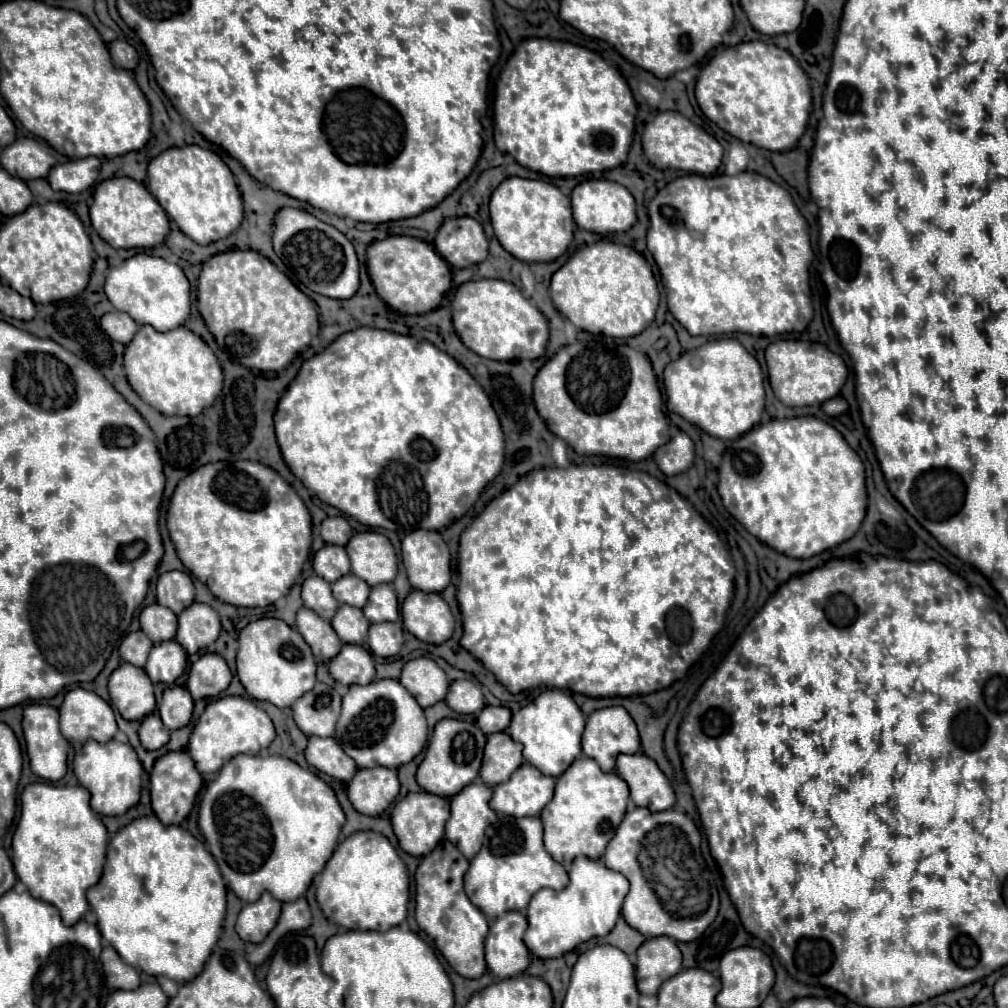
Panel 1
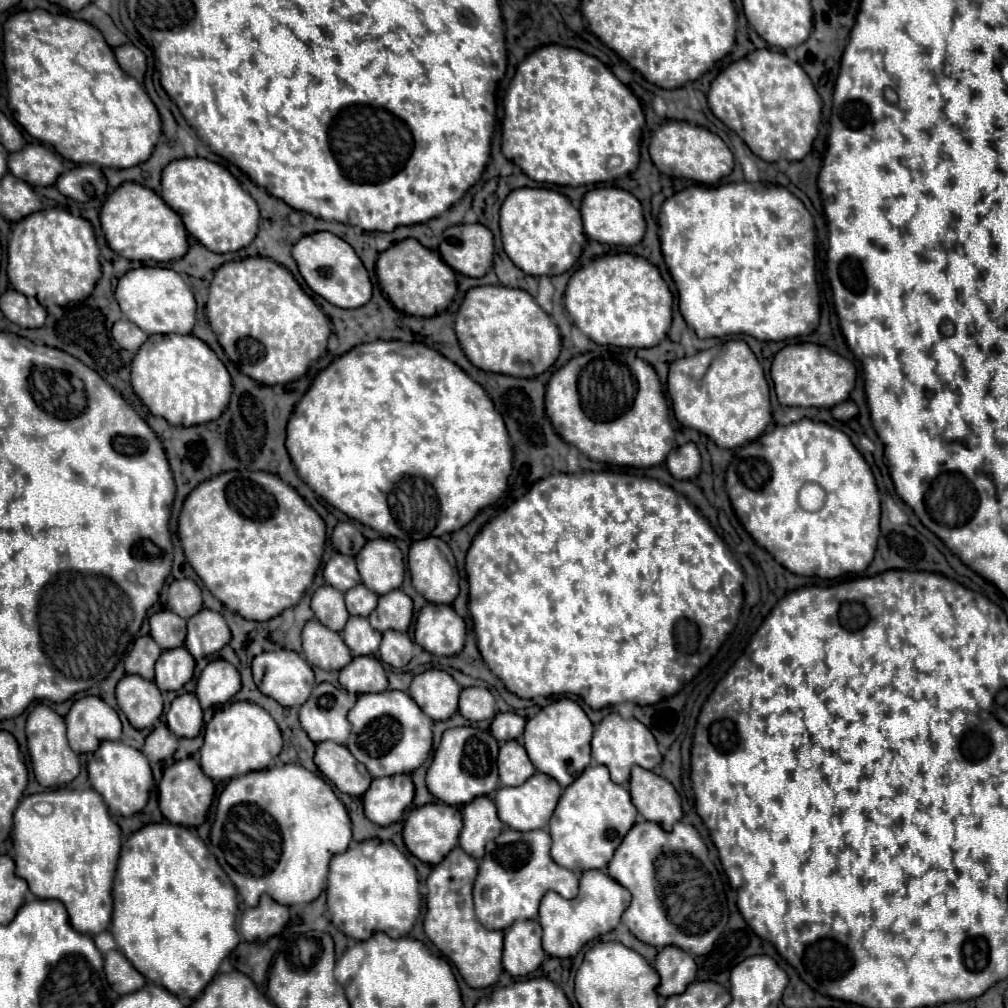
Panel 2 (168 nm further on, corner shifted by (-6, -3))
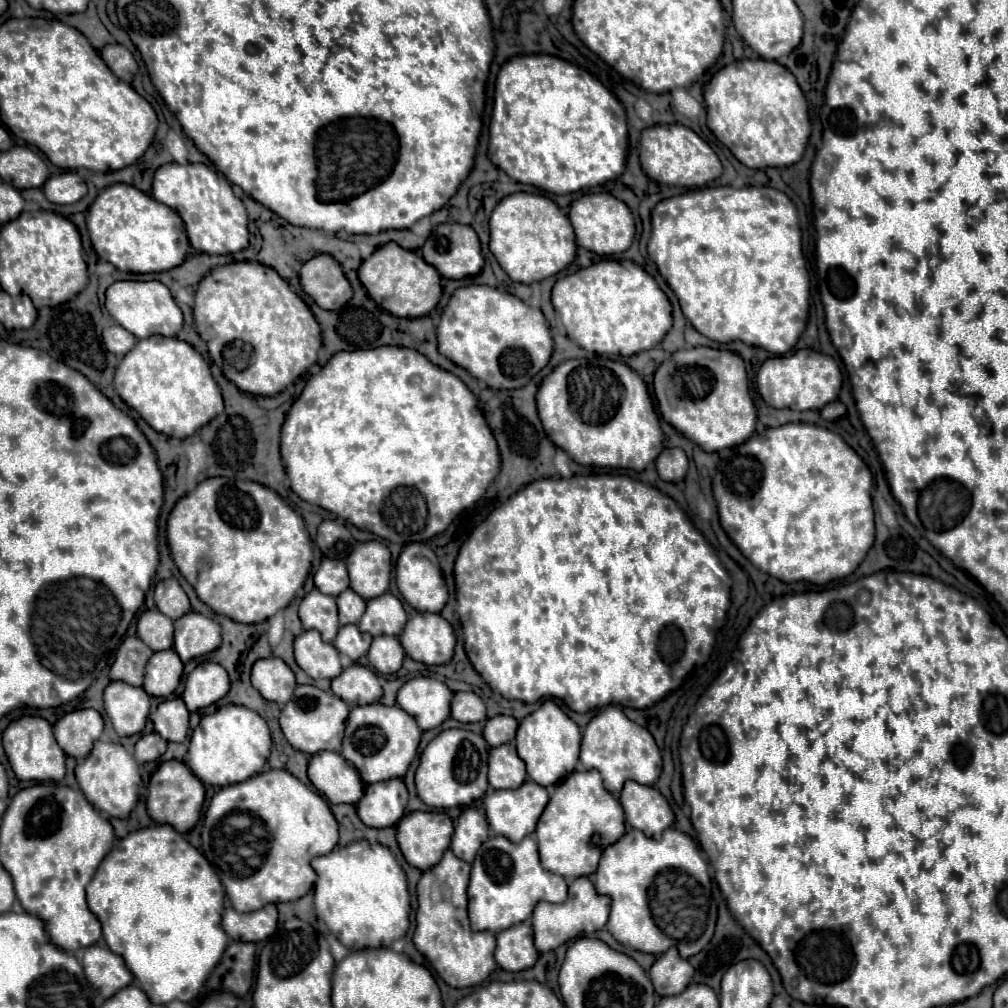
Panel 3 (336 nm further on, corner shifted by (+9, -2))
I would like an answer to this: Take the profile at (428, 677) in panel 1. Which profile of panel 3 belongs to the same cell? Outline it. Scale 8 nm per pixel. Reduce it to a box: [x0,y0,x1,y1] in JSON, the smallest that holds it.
[398,677,452,731]

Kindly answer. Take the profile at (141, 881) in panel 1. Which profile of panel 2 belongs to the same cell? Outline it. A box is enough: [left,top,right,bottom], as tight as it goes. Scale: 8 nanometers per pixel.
[111,822,239,998]

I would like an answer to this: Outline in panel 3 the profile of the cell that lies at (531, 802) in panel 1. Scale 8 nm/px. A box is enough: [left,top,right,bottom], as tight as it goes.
[484,779,548,843]

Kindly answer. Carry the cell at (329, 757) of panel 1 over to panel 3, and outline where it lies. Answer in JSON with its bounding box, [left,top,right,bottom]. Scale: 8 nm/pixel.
[308,751,364,805]

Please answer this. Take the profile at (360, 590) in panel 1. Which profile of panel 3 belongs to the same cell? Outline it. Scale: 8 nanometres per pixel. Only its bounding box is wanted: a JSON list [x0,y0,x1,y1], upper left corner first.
[336,589,366,625]

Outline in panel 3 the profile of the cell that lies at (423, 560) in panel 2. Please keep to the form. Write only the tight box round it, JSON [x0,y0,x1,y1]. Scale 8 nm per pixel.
[396,543,448,613]

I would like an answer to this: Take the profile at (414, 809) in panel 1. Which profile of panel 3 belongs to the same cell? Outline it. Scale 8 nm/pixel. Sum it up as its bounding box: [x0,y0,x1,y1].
[398,811,452,871]

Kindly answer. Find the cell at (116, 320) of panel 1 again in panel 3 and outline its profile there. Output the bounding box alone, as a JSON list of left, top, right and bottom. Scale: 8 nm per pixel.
[102,325,138,357]

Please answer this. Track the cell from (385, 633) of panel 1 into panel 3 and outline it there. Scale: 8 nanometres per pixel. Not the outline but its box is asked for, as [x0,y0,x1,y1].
[368,635,404,675]

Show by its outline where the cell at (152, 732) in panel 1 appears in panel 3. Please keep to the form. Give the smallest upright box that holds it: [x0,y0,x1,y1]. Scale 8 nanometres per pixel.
[134,733,166,763]

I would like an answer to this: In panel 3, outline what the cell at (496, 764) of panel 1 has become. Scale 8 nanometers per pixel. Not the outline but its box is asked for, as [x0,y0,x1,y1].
[488,743,526,789]

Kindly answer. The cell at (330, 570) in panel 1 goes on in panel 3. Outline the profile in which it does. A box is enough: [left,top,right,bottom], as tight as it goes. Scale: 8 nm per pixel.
[314,559,350,595]

